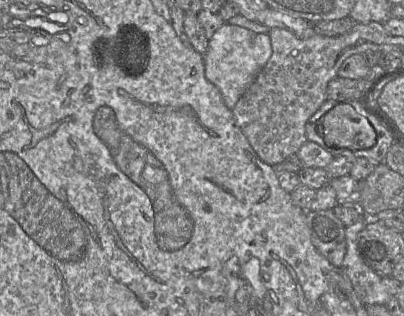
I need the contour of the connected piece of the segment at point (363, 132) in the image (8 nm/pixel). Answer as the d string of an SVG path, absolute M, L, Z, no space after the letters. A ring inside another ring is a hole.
M345 103L318 120L317 133L333 148L366 150L376 144L376 131L369 120Z

